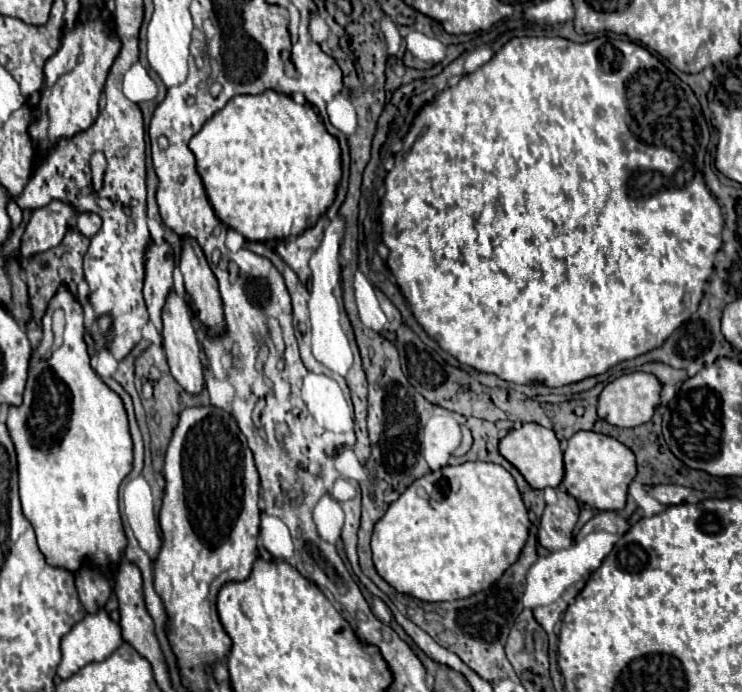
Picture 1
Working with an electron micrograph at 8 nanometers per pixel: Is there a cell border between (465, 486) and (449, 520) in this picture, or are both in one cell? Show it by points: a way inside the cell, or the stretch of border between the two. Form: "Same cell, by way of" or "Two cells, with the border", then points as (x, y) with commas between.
Same cell, by way of (452, 517)

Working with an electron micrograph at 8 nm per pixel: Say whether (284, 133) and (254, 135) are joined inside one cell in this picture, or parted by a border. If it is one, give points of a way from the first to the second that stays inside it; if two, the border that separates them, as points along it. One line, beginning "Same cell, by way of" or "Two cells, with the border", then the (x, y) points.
Same cell, by way of (259, 135)

